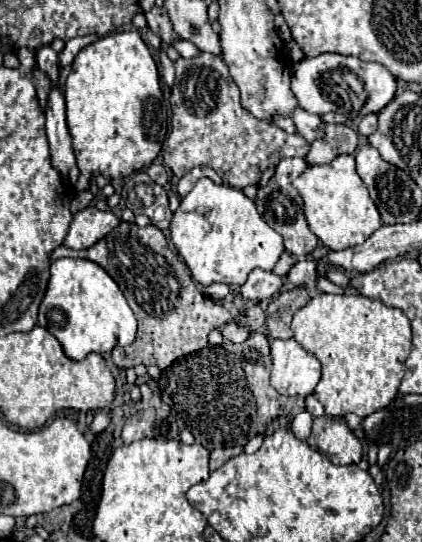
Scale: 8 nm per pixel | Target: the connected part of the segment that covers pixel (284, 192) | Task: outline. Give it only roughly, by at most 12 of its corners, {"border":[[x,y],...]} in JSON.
{"border":[[282,159],[258,187],[256,209],[290,255],[318,247],[292,181],[304,159]]}

